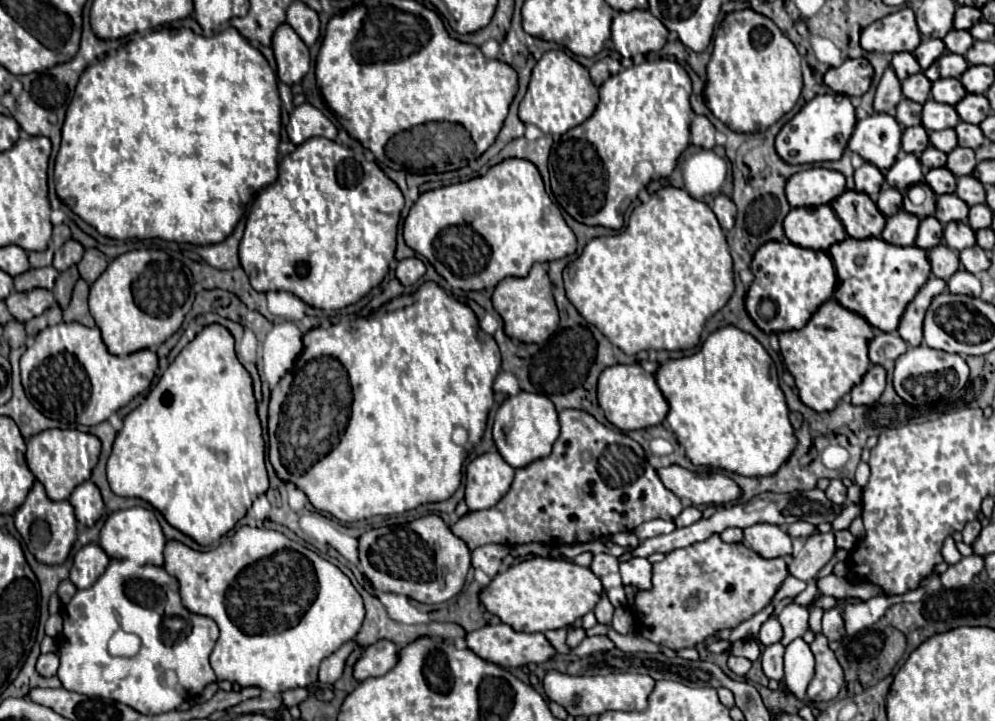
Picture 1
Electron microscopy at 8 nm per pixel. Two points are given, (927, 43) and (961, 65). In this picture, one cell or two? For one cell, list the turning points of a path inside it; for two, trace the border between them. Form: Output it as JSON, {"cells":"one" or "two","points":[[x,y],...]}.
{"cells":"two","points":[[924,73],[947,51]]}

